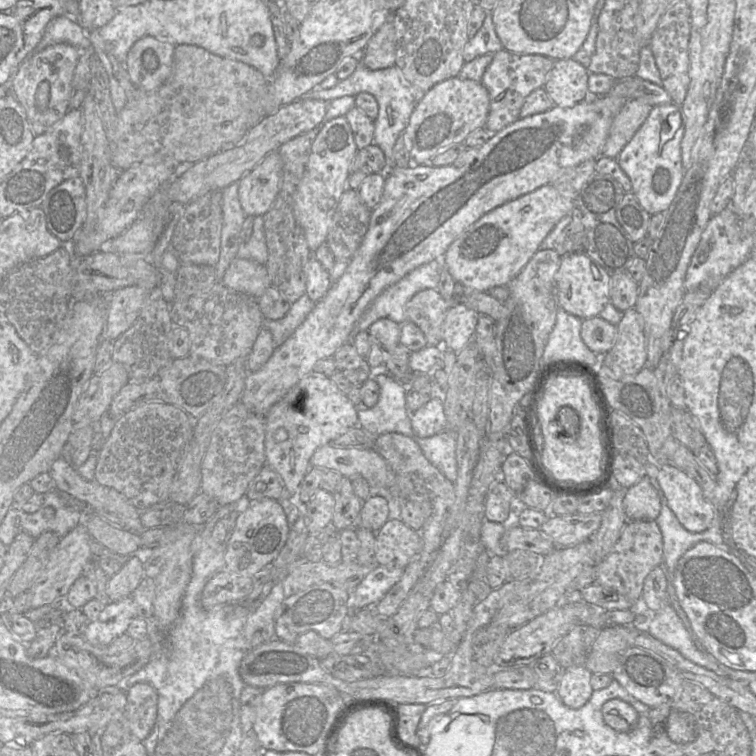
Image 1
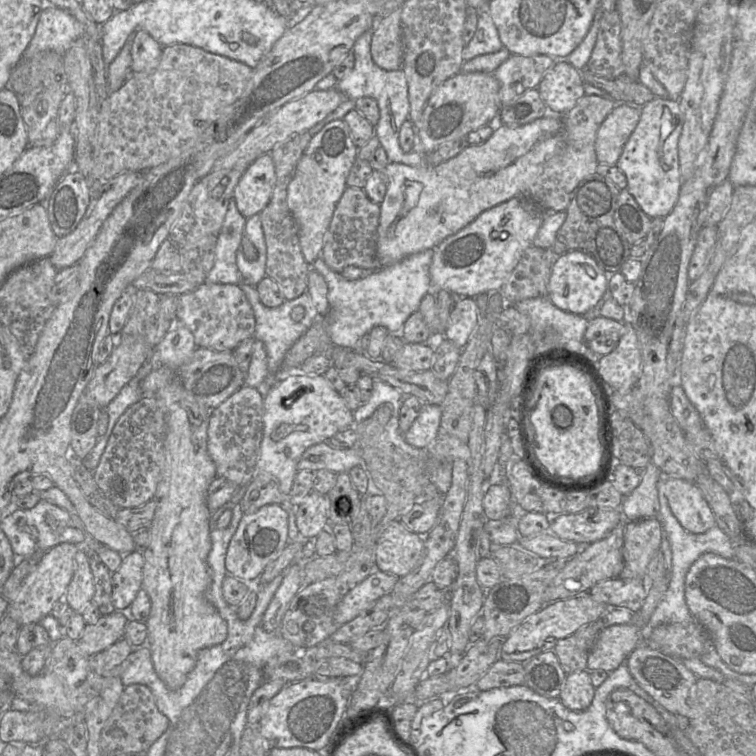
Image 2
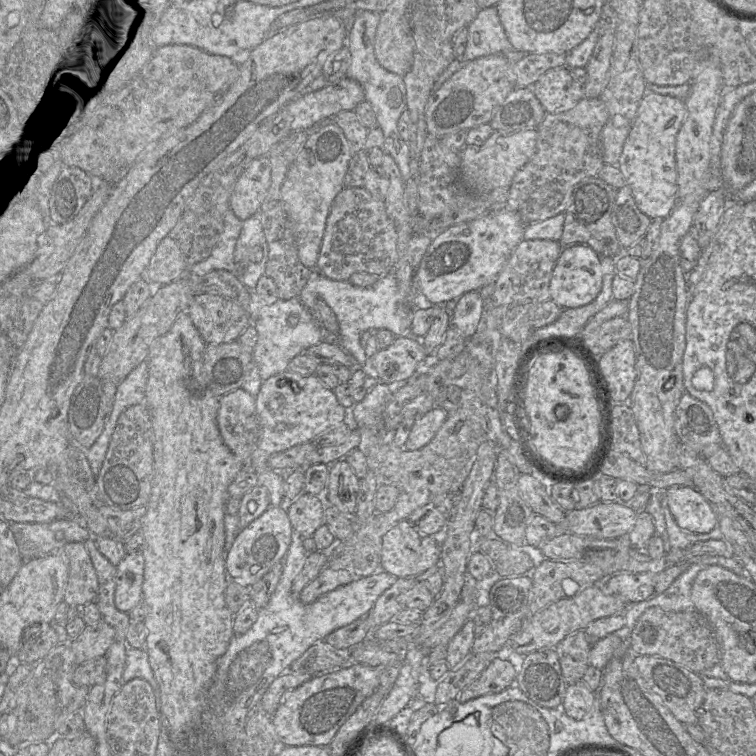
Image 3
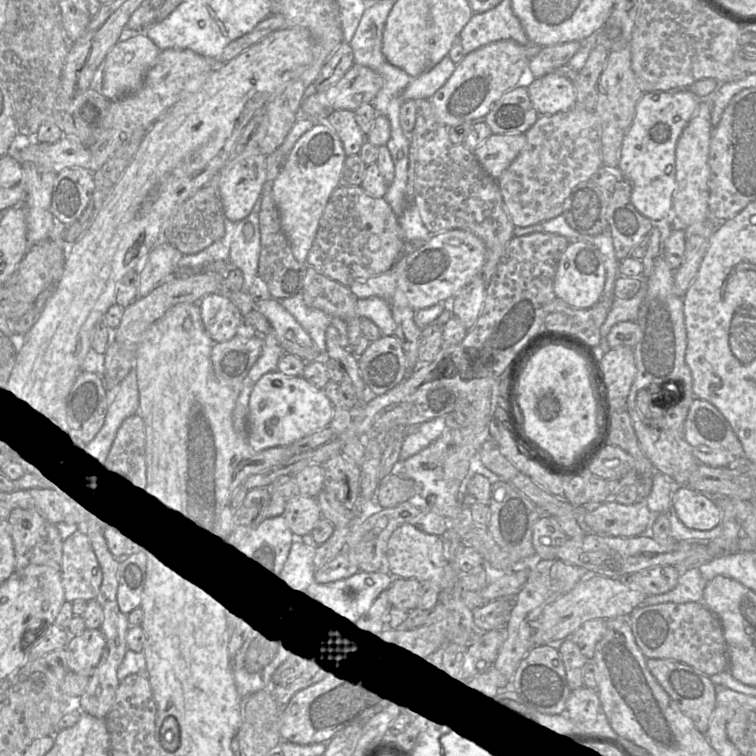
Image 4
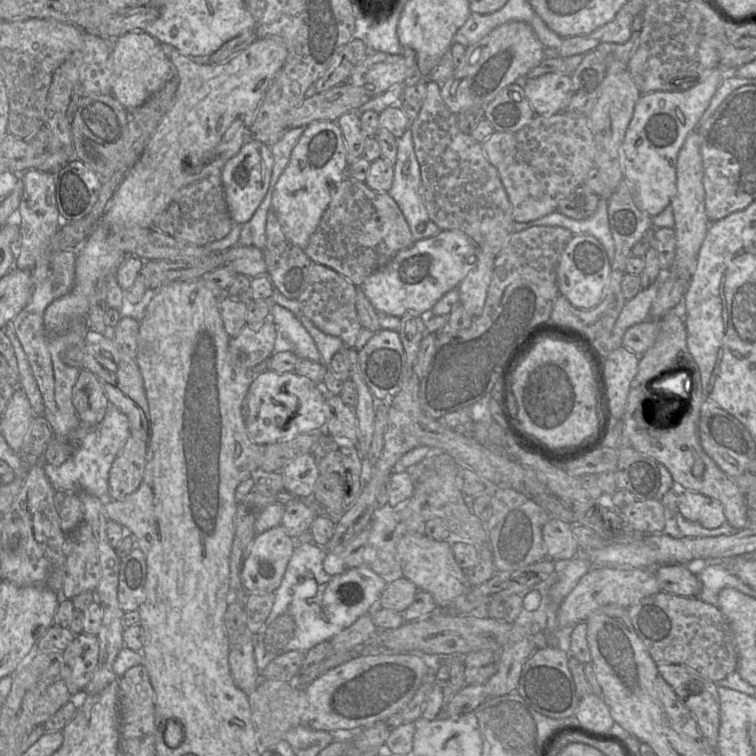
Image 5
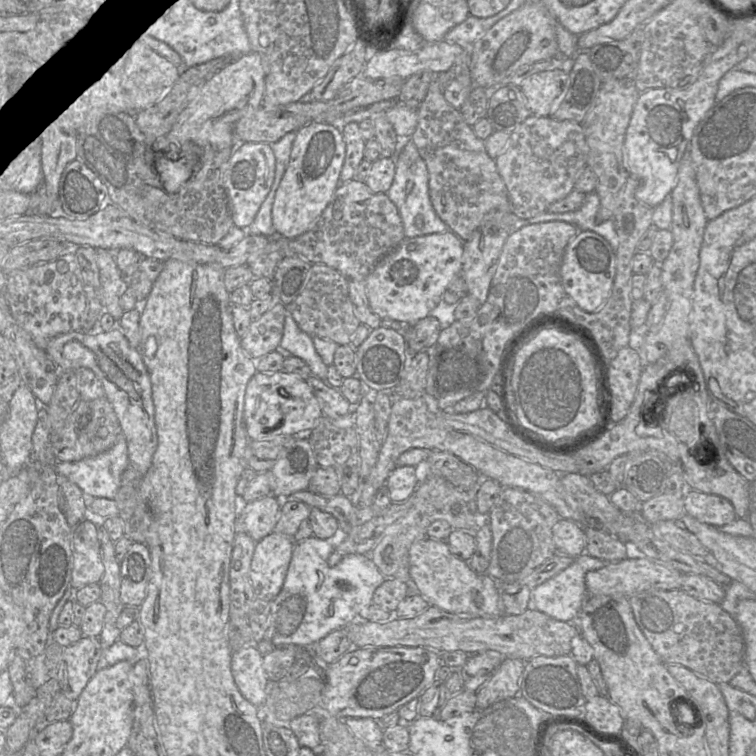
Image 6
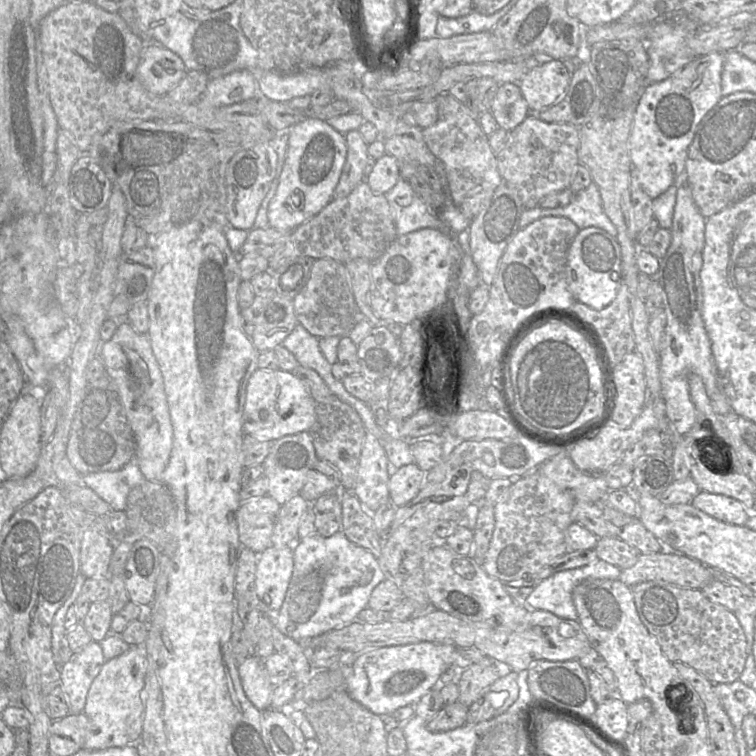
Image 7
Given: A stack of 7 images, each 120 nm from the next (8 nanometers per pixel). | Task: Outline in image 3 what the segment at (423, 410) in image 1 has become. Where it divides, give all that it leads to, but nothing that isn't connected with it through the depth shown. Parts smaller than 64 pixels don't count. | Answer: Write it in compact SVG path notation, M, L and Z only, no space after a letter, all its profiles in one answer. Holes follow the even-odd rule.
M434 407L427 413L418 416L404 447L407 450L419 450L426 446L443 425L446 417L447 413L440 407Z

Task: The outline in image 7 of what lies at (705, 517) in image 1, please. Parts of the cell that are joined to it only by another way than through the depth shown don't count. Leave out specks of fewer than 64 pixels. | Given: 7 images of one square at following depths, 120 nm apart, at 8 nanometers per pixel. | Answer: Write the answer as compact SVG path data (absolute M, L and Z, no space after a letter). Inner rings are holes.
M701 490L692 499L691 504L709 516L731 525L745 526L752 513L732 497Z

